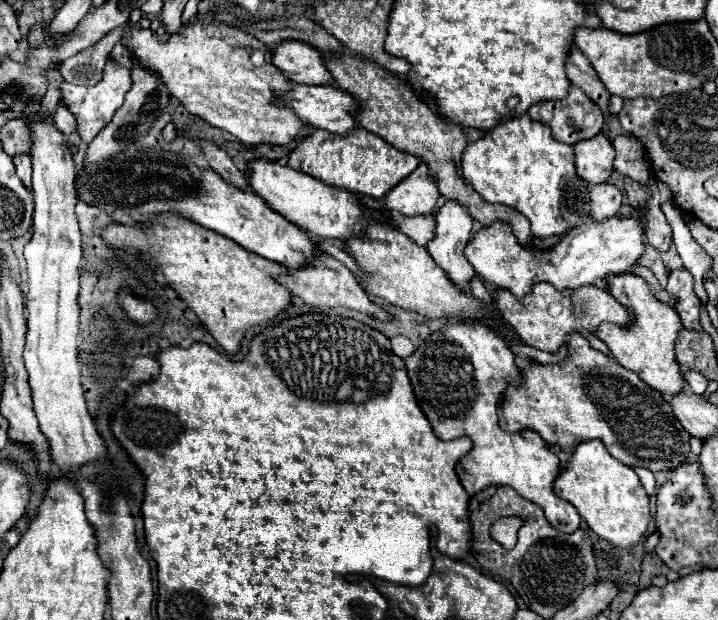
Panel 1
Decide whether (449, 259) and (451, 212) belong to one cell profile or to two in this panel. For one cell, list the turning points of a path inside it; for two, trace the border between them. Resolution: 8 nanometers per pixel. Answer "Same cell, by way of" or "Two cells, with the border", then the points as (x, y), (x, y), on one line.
Same cell, by way of (443, 256), (449, 243)

